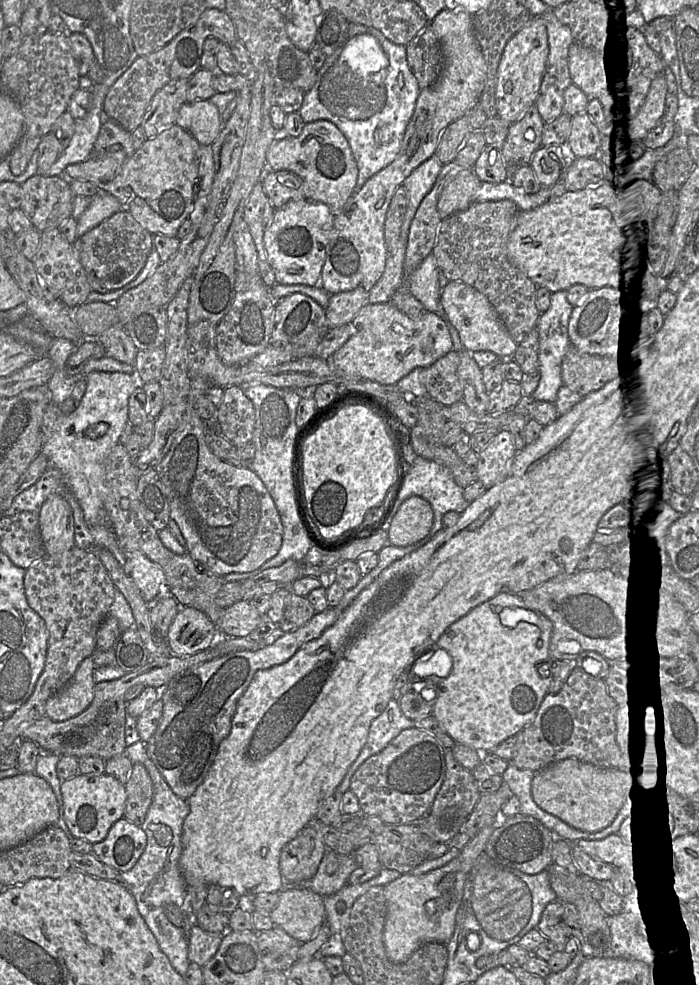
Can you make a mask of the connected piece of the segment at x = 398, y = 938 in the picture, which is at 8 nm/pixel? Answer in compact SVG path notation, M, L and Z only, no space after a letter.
M493 824L481 828L461 849L459 855L443 867L419 876L403 874L384 886L387 905L384 946L390 961L403 963L425 943L446 944L450 940L455 929L456 914L462 900L465 881L476 860L484 853L493 831Z

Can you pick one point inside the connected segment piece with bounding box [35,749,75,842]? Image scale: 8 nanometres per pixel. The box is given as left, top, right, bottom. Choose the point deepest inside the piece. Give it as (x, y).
(47, 762)

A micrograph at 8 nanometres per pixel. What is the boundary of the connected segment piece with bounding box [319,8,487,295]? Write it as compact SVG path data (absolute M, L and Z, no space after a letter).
M445 8L430 22L442 51L442 72L434 84L420 91L397 157L371 176L360 189L355 190L344 206L334 215L333 231L326 248L319 283L319 286L328 294L350 291L357 287L370 291L374 287L384 272L388 257L384 239L384 224L396 189L415 168L435 154L440 135L446 127L464 116L477 103L487 80L487 65L474 34L472 19L473 15L465 11L451 11Z

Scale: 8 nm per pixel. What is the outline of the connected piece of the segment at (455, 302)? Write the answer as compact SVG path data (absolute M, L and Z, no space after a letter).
M449 281L441 290L440 306L446 320L456 328L464 350L490 351L500 359L512 358L518 344L484 294L462 281Z

